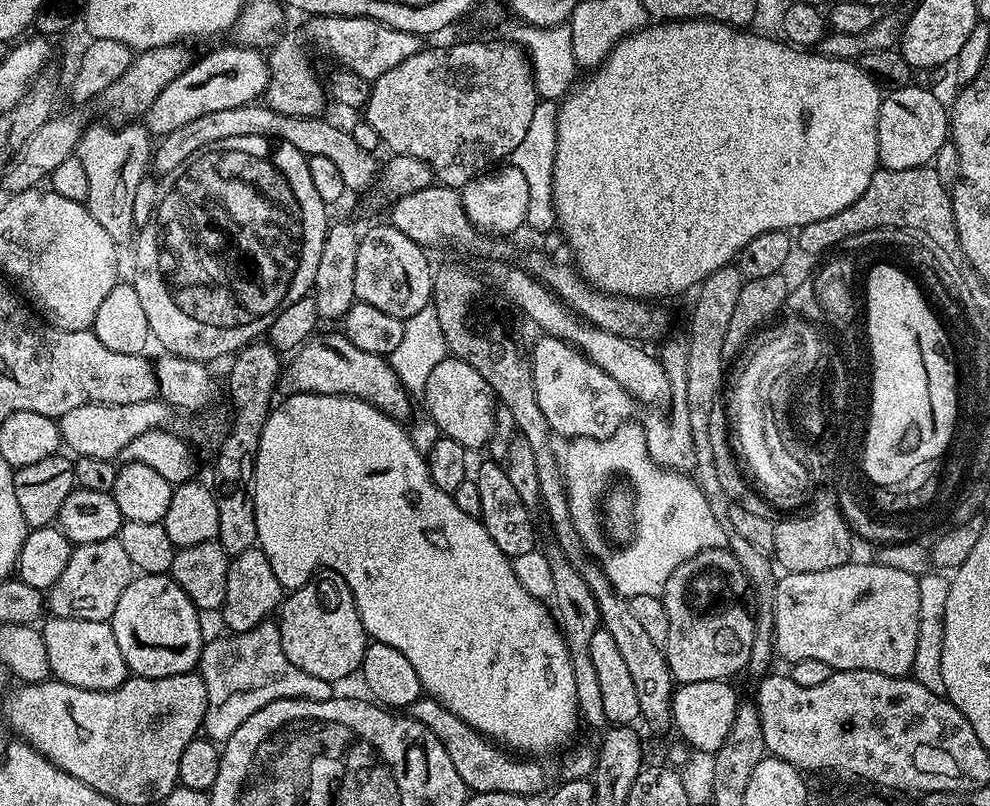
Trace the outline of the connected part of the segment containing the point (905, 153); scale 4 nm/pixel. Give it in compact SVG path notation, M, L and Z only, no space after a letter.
M916 82L893 88L880 101L878 110L878 158L880 168L910 170L923 168L933 163L932 159L943 150L950 140L950 112L928 88L919 88Z

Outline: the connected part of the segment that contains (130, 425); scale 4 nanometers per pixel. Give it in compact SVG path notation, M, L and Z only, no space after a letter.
M159 398L146 402L126 402L125 404L87 404L74 406L74 410L66 410L58 418L60 438L63 447L76 456L93 456L115 461L121 450L138 434L146 434L146 430L163 428L169 422L169 405Z

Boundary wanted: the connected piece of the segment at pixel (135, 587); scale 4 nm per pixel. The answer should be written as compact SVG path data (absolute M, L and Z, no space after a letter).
M140 574L122 590L122 598L118 598L118 606L114 606L110 623L114 638L118 638L118 650L122 650L122 658L126 658L132 676L166 678L191 672L199 665L200 651L206 643L200 619L201 613L194 602L186 598L186 590L182 590L171 575Z

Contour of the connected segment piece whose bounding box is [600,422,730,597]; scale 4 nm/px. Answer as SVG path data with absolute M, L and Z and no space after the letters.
M634 422L632 450L620 450L616 456L612 456L612 462L616 462L614 466L630 472L632 478L644 480L644 490L640 490L636 542L616 556L608 554L606 560L600 563L613 583L614 590L625 597L638 594L663 597L670 574L674 574L682 562L694 558L694 554L702 554L702 550L725 547L730 535L729 529L711 512L703 490L695 479L680 472L669 472L667 468L659 468L653 462L644 429L643 423Z

